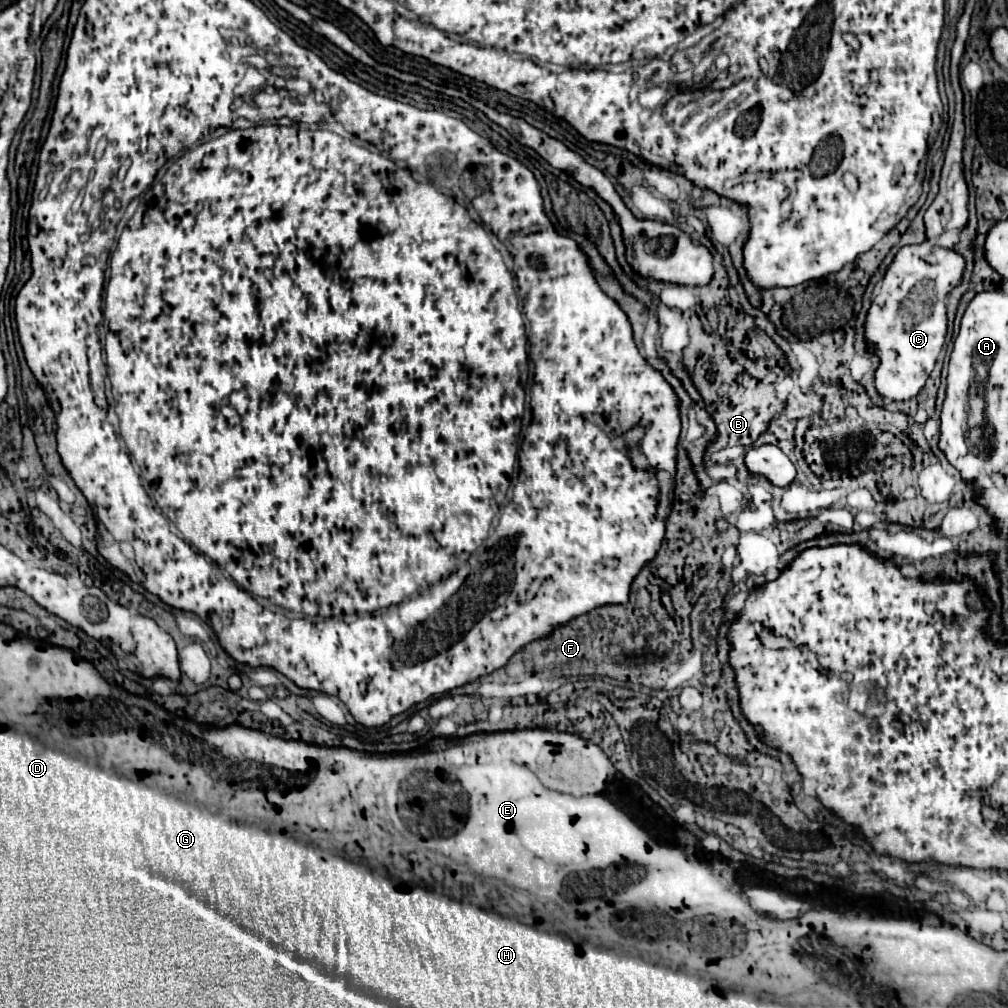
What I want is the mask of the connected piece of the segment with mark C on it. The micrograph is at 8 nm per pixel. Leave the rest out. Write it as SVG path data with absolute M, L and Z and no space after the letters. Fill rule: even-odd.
M902 247L892 265L886 271L886 277L882 281L880 293L872 299L872 307L866 317L866 341L874 347L874 351L880 355L880 367L876 371L876 389L884 399L894 399L894 401L908 401L918 395L918 391L924 387L928 375L934 369L934 363L946 343L946 333L948 333L948 317L946 317L946 297L948 293L962 283L966 261L960 253L954 249L944 249L944 247ZM932 281L932 291L930 295L922 293L922 299L918 301L928 307L906 307L904 299L910 295L910 291L920 285Z

